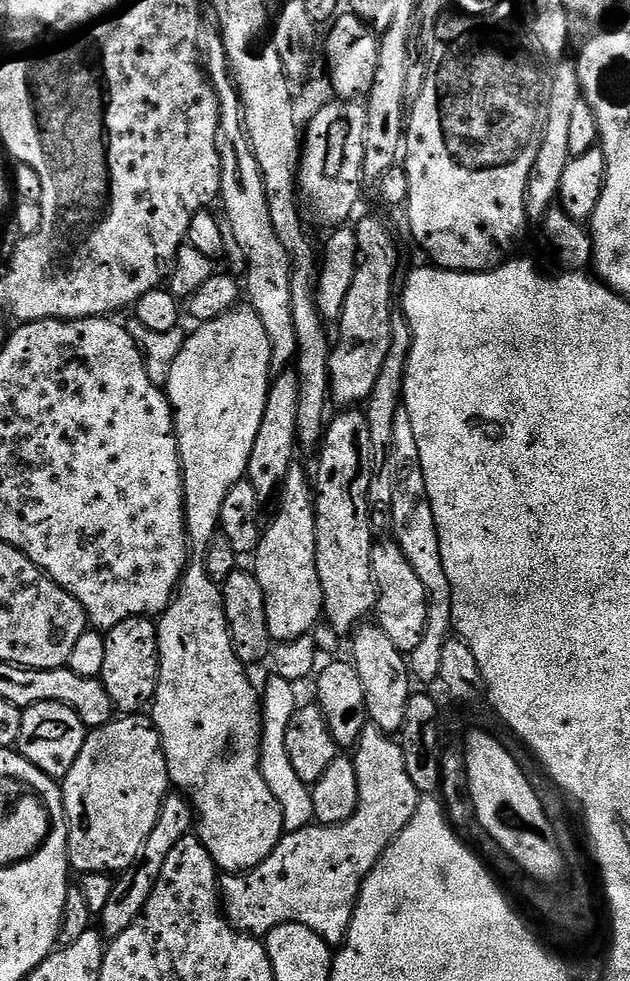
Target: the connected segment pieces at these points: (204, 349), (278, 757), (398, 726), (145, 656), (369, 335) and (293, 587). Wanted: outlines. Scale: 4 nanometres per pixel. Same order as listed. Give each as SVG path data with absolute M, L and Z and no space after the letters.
M240 306L231 312L227 312L222 318L214 318L210 322L199 325L197 332L180 348L180 353L171 357L166 373L166 395L169 404L172 405L172 420L176 423L176 445L180 451L180 469L184 475L184 513L188 523L188 538L193 553L204 554L208 551L212 539L217 534L222 514L222 502L226 502L226 494L230 494L230 486L245 479L250 454L254 450L254 438L258 438L258 426L262 426L262 414L266 410L266 398L268 397L268 385L272 371L272 347L266 338L266 330L262 330L262 324L258 314L252 312L251 307Z
M269 675L269 680L262 684L262 729L260 731L260 769L262 776L266 778L266 786L270 786L270 794L278 798L278 806L282 806L282 822L285 832L302 830L309 827L314 820L314 798L312 789L302 778L298 778L298 773L294 771L294 766L290 763L290 753L286 750L286 730L290 726L290 718L294 718L298 707L296 700L297 685L293 681L282 678L281 676Z
M376 622L361 624L359 628L351 633L350 639L352 639L352 656L350 655L350 660L358 670L358 678L362 678L362 690L366 690L366 710L368 711L369 721L379 726L386 733L399 733L406 722L406 706L414 694L414 688L412 688L414 677L410 671L410 664L405 653L400 652L398 646L394 646L394 642L390 642L386 630L382 630L379 623Z
M131 616L126 618L126 622L118 622L118 626L107 629L104 641L106 655L102 674L98 678L111 694L115 711L120 714L143 713L156 699L156 687L160 681L160 634L157 621L151 616Z
M372 216L360 225L355 225L356 245L358 246L358 259L354 282L350 285L350 294L346 294L346 302L342 306L342 314L338 317L340 333L335 333L332 344L332 357L330 358L330 378L332 379L331 399L336 400L340 406L360 406L368 399L374 390L374 382L378 382L382 366L386 362L388 347L392 345L392 304L394 308L394 292L392 296L392 282L396 278L396 242L392 232L379 220Z
M293 466L290 474L286 474L284 487L279 489L278 500L281 500L280 513L264 529L264 537L254 553L254 571L262 586L262 594L266 594L266 626L270 626L273 641L293 640L309 635L316 623L321 623L324 614L324 595L322 582L318 578L316 565L316 501L314 484L300 466Z

